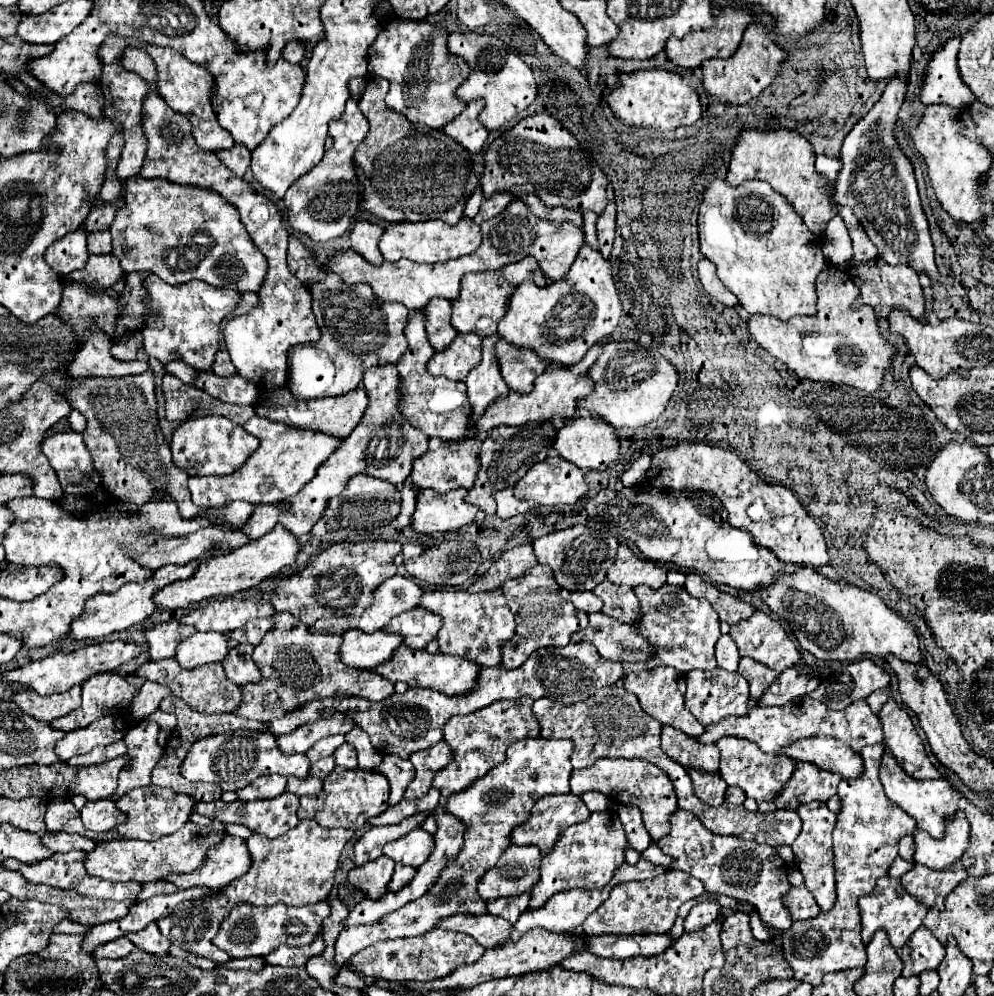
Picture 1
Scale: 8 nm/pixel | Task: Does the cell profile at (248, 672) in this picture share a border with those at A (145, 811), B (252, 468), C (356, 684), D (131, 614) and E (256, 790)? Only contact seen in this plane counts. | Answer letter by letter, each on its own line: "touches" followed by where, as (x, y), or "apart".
A: apart
B: apart
C: touches (257, 668)
D: apart
E: apart

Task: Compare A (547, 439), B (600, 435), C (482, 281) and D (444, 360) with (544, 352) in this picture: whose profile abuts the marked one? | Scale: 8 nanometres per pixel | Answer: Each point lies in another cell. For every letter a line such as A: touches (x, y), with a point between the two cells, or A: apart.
A: apart
B: apart
C: touches (509, 297)
D: apart

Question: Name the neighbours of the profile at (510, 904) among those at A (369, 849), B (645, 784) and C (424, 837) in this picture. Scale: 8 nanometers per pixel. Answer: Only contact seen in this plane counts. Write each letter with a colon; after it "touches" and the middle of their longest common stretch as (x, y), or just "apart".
A: apart
B: apart
C: apart

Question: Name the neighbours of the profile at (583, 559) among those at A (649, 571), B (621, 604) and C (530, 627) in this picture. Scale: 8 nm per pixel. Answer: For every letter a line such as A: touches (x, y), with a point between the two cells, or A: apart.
A: touches (613, 562)
B: touches (597, 584)
C: touches (553, 576)

